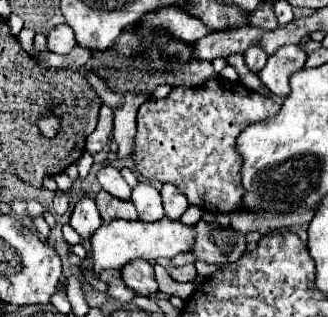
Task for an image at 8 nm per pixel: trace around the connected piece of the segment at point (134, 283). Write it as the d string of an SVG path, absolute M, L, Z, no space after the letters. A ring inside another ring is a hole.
M131 261L121 269L121 277L129 289L133 289L137 295L149 297L159 291L157 279L153 275L153 267L147 261Z

